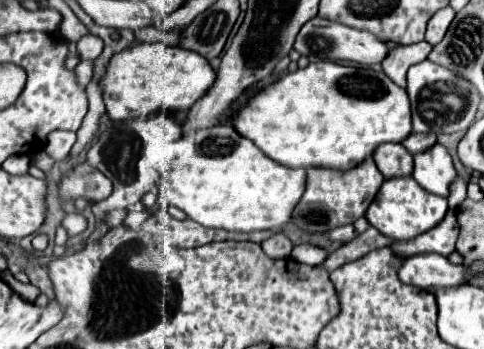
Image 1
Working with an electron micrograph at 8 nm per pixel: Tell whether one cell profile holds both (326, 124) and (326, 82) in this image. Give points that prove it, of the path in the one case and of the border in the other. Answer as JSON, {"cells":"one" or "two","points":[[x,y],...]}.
{"cells":"one","points":[[329,112]]}

